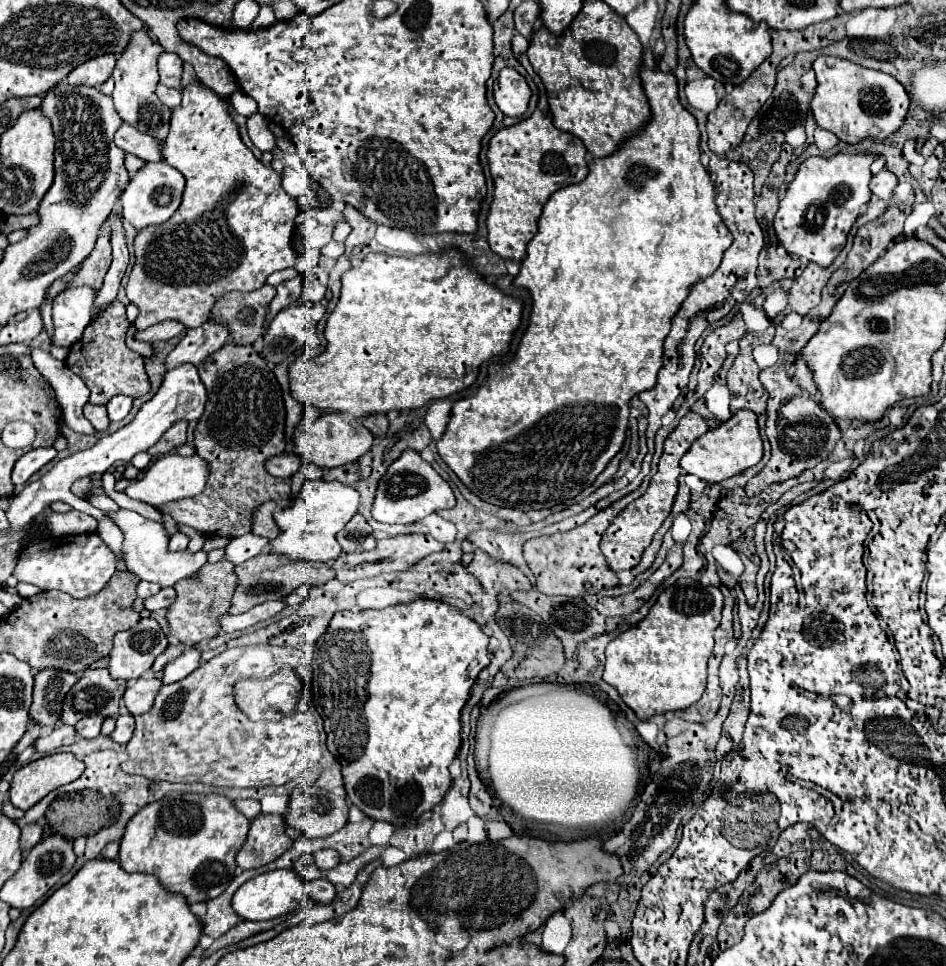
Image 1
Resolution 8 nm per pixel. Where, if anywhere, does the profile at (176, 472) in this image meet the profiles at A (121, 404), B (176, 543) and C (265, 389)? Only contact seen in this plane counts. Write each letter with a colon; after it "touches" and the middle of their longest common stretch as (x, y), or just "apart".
A: apart
B: apart
C: touches (201, 490)

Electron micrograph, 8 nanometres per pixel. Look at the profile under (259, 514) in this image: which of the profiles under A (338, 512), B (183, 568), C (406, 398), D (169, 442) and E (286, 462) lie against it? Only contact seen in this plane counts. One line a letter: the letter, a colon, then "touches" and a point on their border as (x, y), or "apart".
A: touches (275, 520)
B: apart
C: apart
D: apart
E: apart

